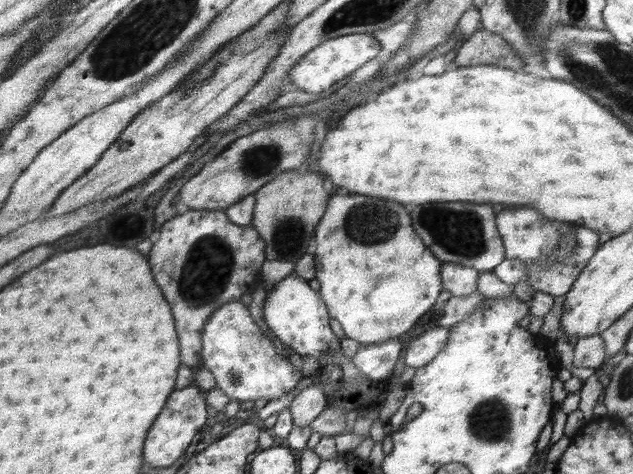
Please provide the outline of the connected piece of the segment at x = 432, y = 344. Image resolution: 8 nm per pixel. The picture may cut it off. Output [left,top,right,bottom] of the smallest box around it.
[404,326,449,367]

